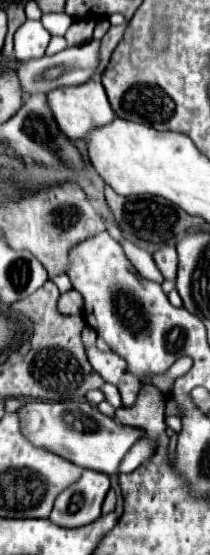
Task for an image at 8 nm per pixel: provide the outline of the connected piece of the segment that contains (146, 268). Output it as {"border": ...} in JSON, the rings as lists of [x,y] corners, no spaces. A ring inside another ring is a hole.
{"border":[[[113,234],[113,236],[121,242],[121,246],[123,246],[127,258],[131,260],[131,264],[135,266],[135,270],[137,270],[143,278],[149,278],[149,280],[153,280],[153,282],[157,282],[157,284],[163,282],[163,276],[161,276],[159,268],[155,266],[155,260],[153,260],[153,256],[151,256],[149,252],[137,248],[137,246],[131,244],[129,240],[125,240],[121,234]]]}

